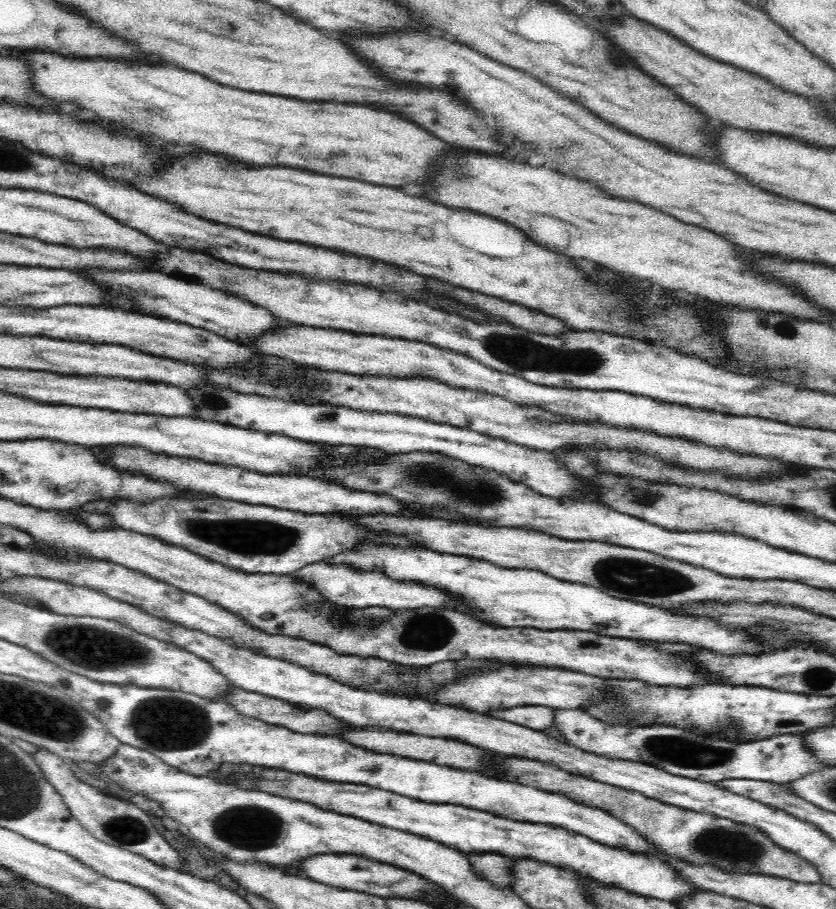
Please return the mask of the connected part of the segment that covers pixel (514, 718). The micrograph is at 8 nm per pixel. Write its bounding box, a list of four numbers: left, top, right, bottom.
[486,704,555,731]

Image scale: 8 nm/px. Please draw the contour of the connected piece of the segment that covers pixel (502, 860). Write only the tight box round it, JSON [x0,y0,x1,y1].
[467,852,514,888]

